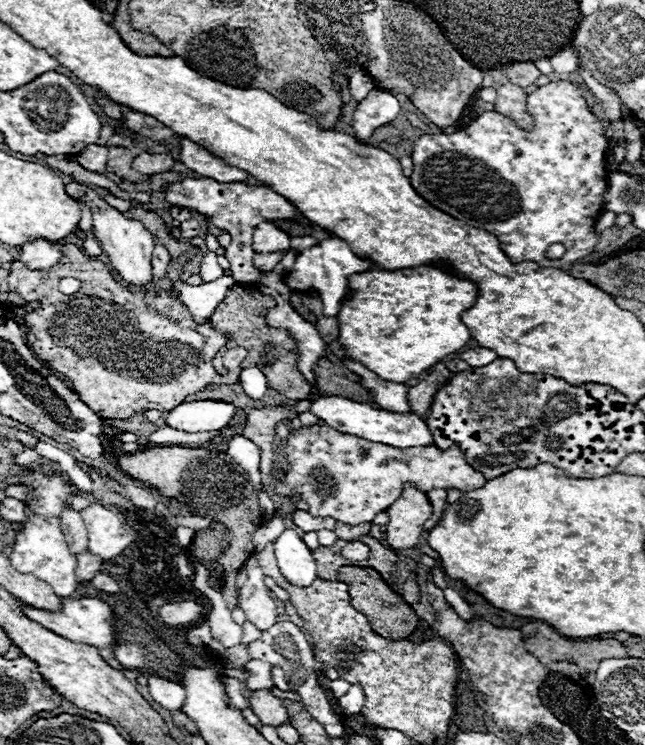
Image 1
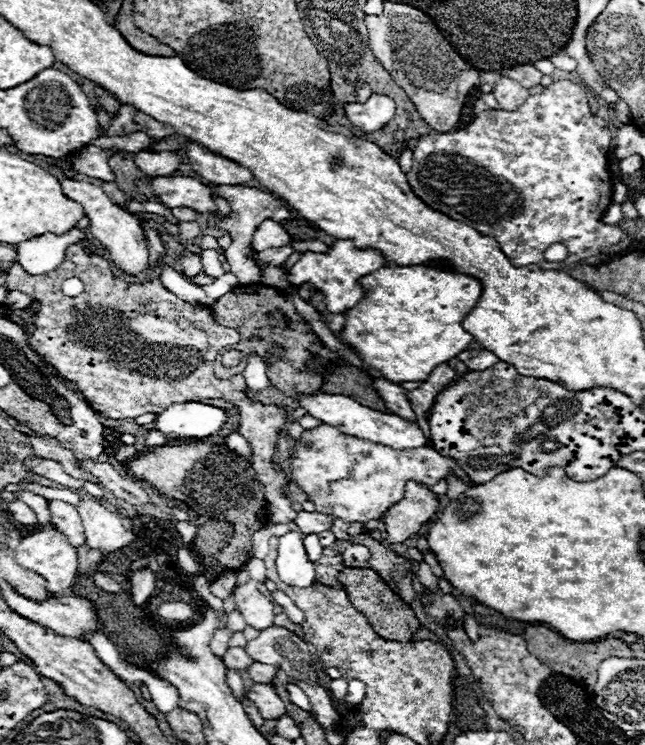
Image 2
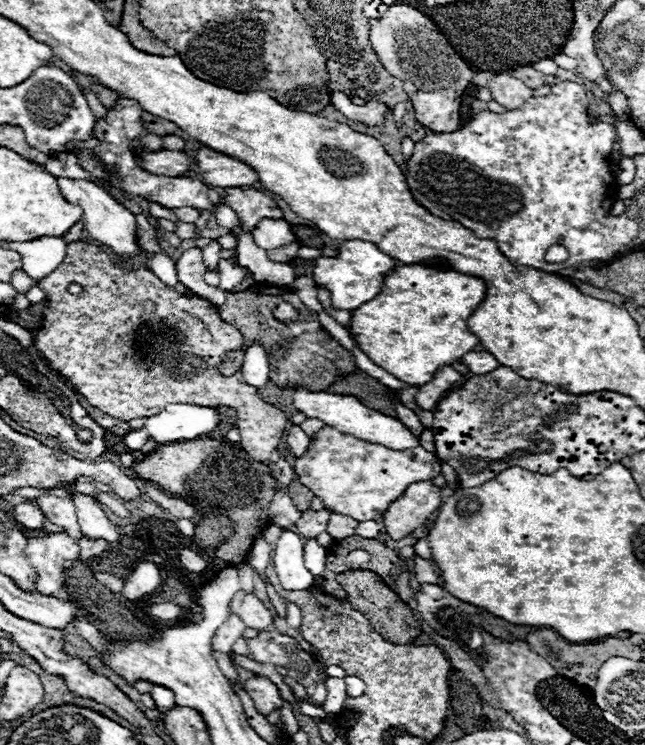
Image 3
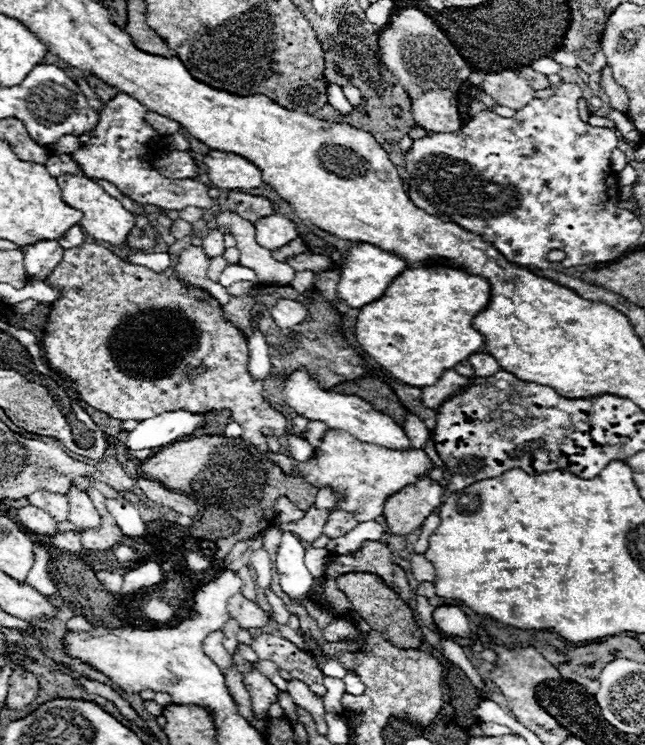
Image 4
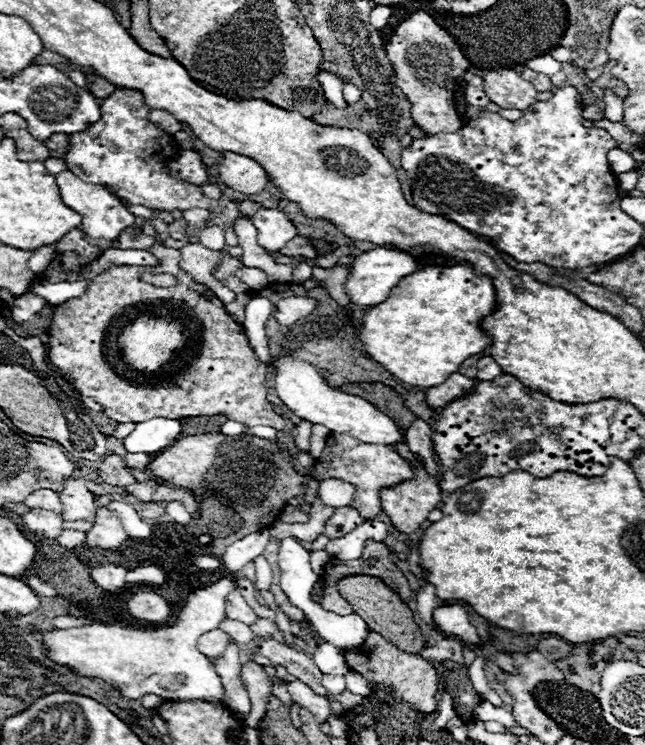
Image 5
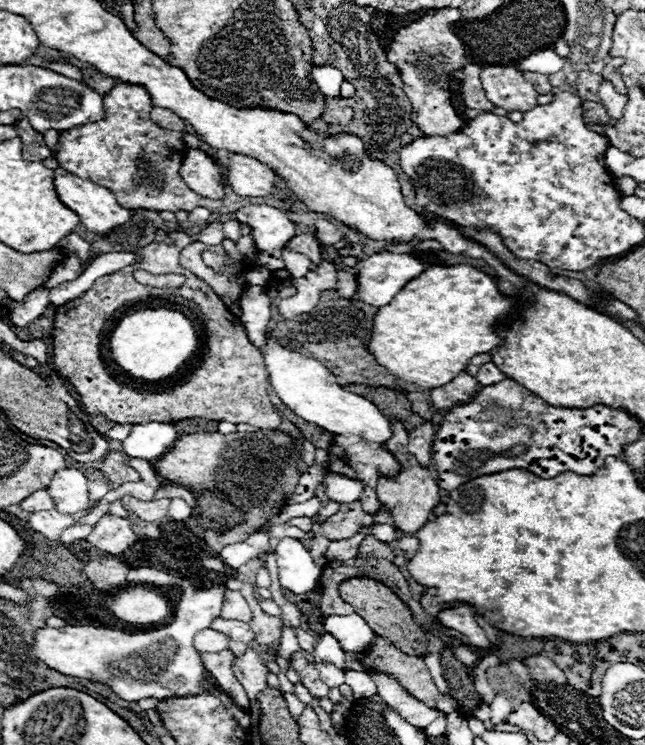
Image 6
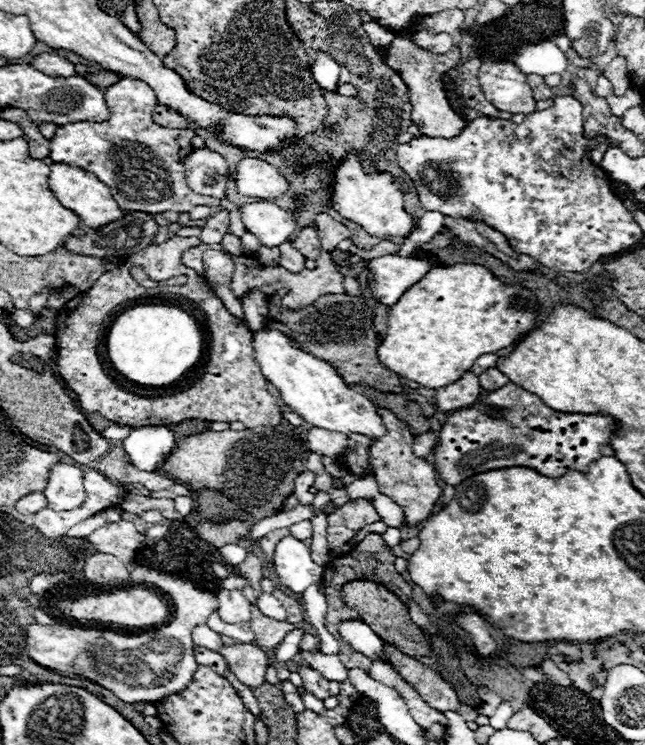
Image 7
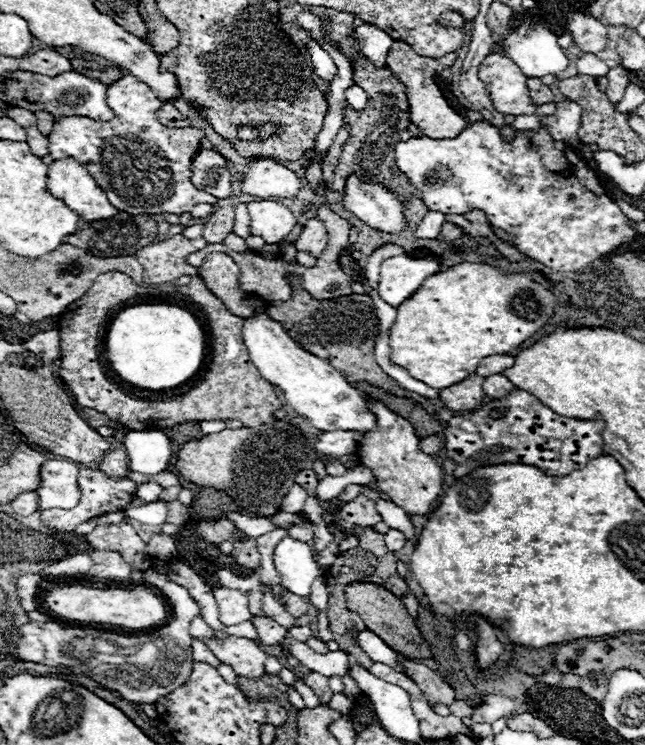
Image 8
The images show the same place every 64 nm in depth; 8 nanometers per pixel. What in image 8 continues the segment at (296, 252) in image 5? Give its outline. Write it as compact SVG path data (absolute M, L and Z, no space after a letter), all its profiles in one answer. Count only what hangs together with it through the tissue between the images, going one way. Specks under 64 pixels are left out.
M312 218L302 228L302 232L300 232L298 240L294 242L294 246L296 246L296 250L308 252L310 256L318 258L322 254L322 250L326 248L326 240L328 240L328 236L326 236L324 224L318 218Z

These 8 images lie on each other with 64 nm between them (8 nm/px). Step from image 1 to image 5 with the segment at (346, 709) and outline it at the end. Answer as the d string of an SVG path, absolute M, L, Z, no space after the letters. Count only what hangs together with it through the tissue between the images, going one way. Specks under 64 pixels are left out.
M348 672L346 674L346 690L348 692L352 692L352 694L362 694L362 696L366 696L368 692L370 692L370 686L368 686L368 682L358 674L358 672Z

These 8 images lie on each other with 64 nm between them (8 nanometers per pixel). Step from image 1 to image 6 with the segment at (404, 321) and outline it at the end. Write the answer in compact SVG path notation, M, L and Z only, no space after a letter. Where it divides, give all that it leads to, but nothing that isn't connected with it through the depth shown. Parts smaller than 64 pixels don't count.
M430 266L390 304L378 308L372 318L370 352L396 378L422 388L438 388L466 370L472 356L502 344L494 328L512 308L514 300L502 296L496 282L474 266Z

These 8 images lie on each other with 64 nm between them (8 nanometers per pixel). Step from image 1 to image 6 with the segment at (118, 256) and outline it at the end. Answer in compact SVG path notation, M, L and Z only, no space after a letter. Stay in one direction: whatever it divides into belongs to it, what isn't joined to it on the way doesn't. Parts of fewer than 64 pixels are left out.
M54 170L54 186L58 190L58 196L62 200L62 204L66 204L70 210L74 210L84 228L92 234L100 234L100 236L108 236L118 224L126 224L130 220L130 210L128 208L122 208L116 200L116 196L104 188L104 186L98 186L94 182L88 182L88 180L82 180L80 176L68 172L68 170Z

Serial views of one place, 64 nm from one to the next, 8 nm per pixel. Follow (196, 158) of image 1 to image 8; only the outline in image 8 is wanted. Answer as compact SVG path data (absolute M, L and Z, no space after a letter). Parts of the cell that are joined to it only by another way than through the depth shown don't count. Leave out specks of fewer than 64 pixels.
M250 160L240 182L240 190L260 198L292 198L300 192L300 180L294 172L272 160Z

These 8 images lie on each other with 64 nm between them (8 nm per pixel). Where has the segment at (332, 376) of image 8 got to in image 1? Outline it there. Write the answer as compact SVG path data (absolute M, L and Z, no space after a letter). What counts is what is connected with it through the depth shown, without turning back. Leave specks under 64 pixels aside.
M320 396L312 402L310 412L324 420L328 426L354 434L358 438L366 438L370 442L388 444L394 448L412 448L412 446L430 446L432 444L432 432L418 414L414 412L388 412L388 410L376 410L362 402L352 402L342 396Z

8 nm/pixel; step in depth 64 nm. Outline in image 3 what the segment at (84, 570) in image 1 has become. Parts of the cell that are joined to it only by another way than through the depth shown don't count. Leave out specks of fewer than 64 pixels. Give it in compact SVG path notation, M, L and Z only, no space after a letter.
M86 536L78 542L78 546L80 546L80 562L86 562L86 560L90 560L90 558L94 558L94 556L100 556L106 548L108 548L108 542L106 540L88 540Z

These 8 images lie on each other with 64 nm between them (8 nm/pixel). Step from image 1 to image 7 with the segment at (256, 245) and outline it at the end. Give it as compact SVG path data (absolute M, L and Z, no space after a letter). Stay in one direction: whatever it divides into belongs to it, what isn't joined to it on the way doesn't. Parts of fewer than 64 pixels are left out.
M274 202L246 204L240 212L246 230L258 236L260 244L266 248L280 246L288 242L288 238L294 234L296 222L286 210L282 210Z

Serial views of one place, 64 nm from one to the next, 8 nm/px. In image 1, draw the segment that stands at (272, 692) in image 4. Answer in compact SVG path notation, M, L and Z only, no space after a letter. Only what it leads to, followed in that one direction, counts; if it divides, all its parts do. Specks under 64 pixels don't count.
M266 688L250 696L250 708L254 710L254 714L260 718L260 724L264 726L278 728L282 724L288 724L288 714L282 700L274 698Z

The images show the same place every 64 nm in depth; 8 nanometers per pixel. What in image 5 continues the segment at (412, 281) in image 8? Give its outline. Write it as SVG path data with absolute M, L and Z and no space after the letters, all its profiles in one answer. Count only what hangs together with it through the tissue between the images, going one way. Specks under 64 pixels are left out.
M372 248L366 252L360 252L358 256L354 256L352 264L350 264L350 274L348 280L344 284L346 294L350 296L352 304L358 306L376 306L380 302L384 302L390 294L390 290L408 274L414 274L420 268L420 264L404 252L398 250L386 250L386 248Z

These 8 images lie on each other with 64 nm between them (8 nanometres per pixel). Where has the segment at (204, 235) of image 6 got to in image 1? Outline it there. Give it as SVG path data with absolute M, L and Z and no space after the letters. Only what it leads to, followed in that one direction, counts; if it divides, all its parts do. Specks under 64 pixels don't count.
M208 252L206 256L204 256L204 260L202 260L202 264L200 264L200 276L202 276L202 280L204 282L210 282L210 280L216 280L216 278L220 278L220 274L224 272L222 268L220 268L220 264L216 262L216 254L214 252Z

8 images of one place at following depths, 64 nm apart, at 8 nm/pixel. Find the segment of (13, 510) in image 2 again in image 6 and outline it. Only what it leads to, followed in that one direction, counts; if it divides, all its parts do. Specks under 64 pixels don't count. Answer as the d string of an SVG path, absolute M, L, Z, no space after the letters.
M40 510L40 512L32 512L28 516L28 526L36 532L40 532L42 536L46 536L48 540L58 540L62 530L66 530L68 526L72 526L78 518L86 516L84 514L76 514L76 516L66 516L58 510Z

